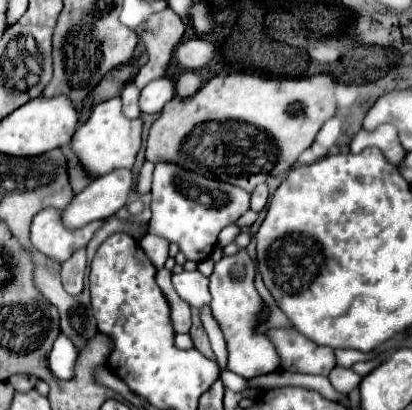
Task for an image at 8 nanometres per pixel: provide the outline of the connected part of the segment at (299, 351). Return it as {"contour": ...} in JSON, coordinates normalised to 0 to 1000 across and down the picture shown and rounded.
{"contour":[[[660,802],[650,822],[670,841],[684,876],[684,900],[748,915],[796,915],[816,890],[811,856],[777,846],[714,802]]]}

